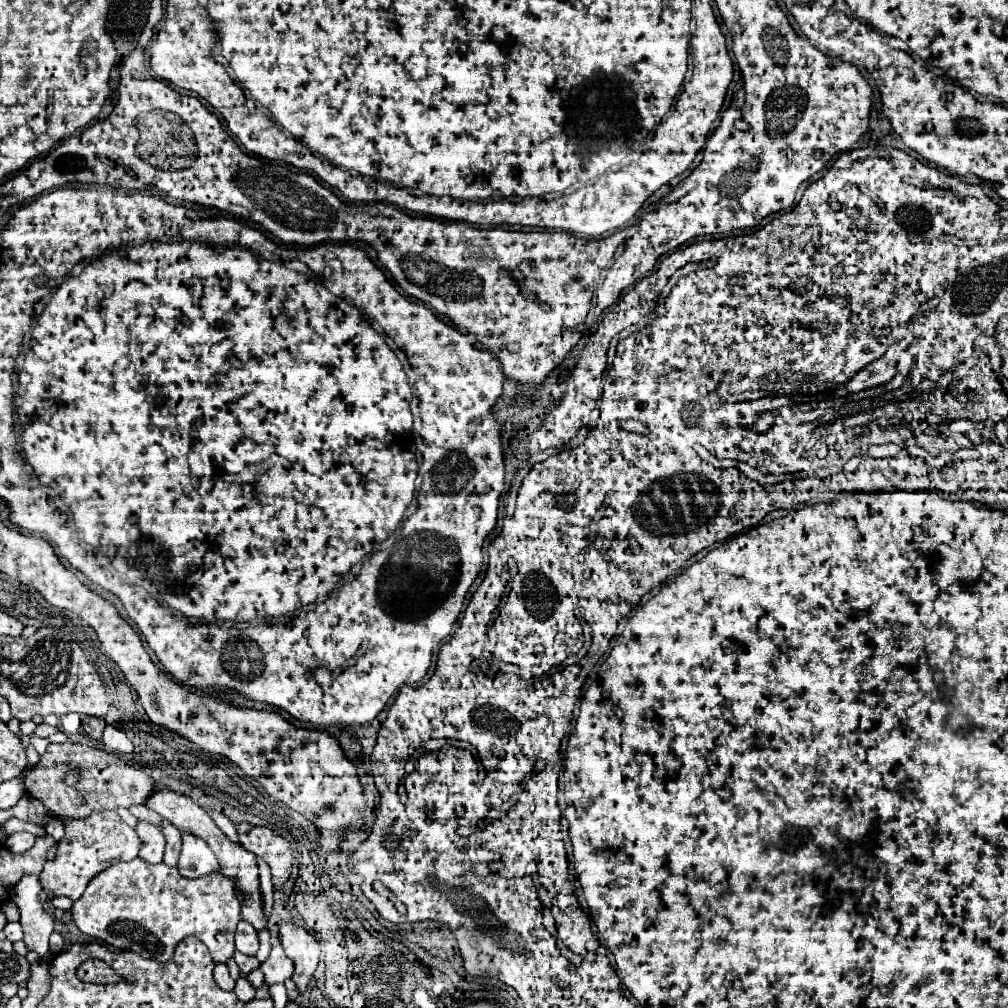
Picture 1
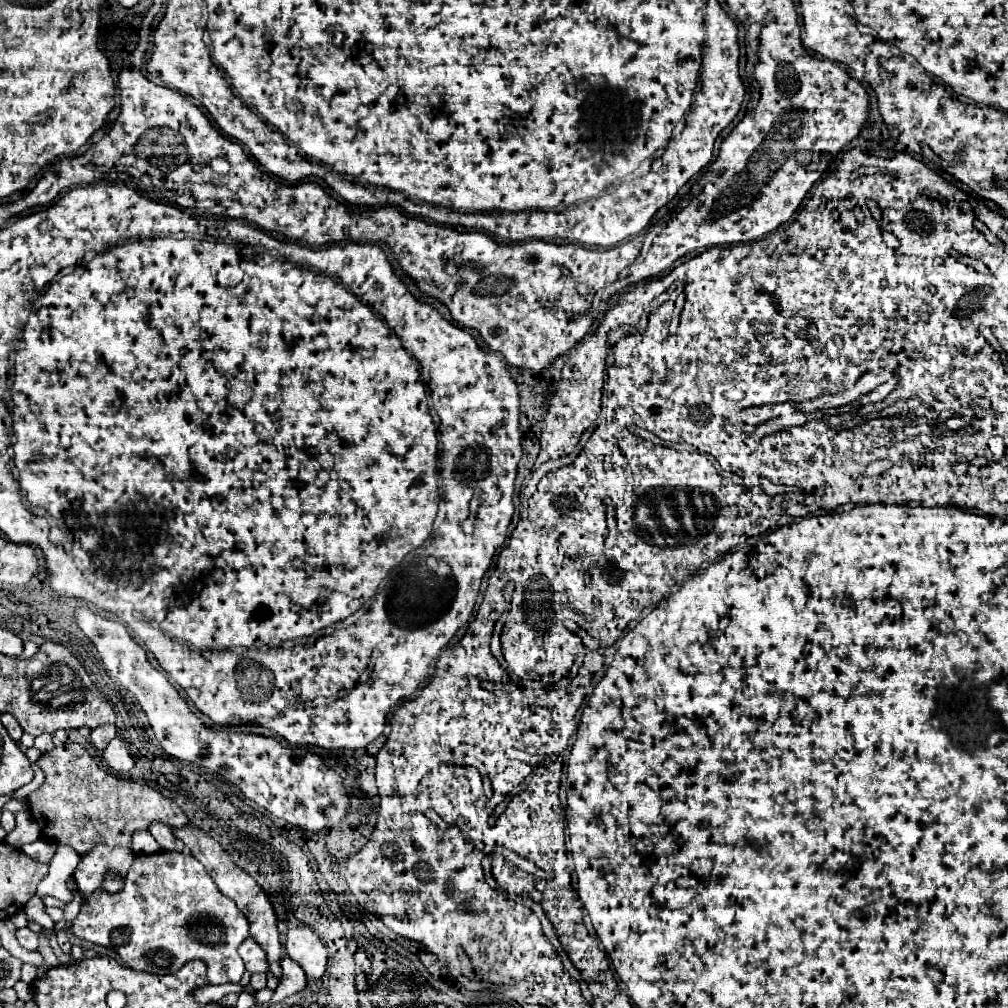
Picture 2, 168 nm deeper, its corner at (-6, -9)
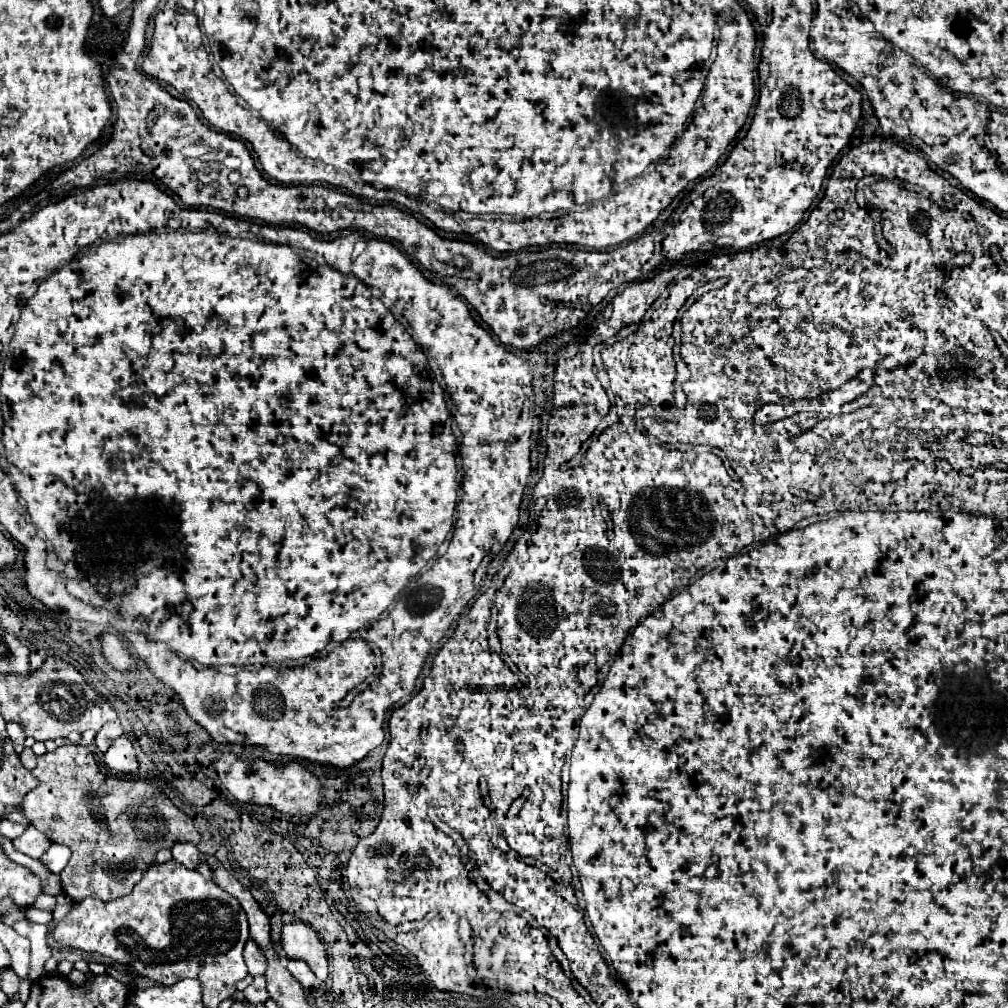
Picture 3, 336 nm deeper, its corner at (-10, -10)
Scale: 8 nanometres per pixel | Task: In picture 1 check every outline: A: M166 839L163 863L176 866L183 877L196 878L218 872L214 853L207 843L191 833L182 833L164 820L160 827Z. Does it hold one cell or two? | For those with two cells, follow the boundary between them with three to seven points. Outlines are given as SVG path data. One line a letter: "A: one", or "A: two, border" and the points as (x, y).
A: two, border (182, 833), (182, 842), (176, 865)

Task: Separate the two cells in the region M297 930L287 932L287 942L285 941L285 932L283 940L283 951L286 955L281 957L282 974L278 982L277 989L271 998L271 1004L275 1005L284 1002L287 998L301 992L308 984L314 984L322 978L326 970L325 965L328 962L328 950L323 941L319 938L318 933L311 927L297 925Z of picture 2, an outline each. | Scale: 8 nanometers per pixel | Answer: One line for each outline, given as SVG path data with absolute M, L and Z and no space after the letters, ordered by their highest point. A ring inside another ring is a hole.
M303 925L297 926L301 928L287 932L287 942L284 932L283 951L301 966L308 983L314 984L322 978L326 970L328 950L314 929Z
M282 955L280 963L282 974L276 987L277 989L271 998L271 1004L273 1005L284 1002L287 998L301 992L309 984L301 966L294 960L291 960L289 956Z

